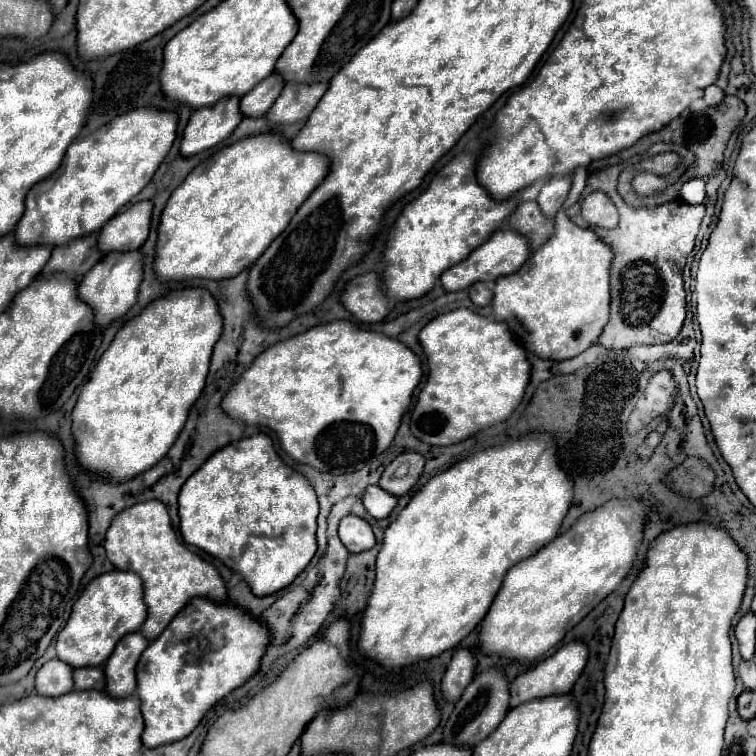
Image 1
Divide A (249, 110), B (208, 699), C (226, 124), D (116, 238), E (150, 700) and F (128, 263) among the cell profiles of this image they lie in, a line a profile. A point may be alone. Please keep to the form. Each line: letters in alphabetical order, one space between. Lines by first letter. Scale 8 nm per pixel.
A
B E
C
D
F

